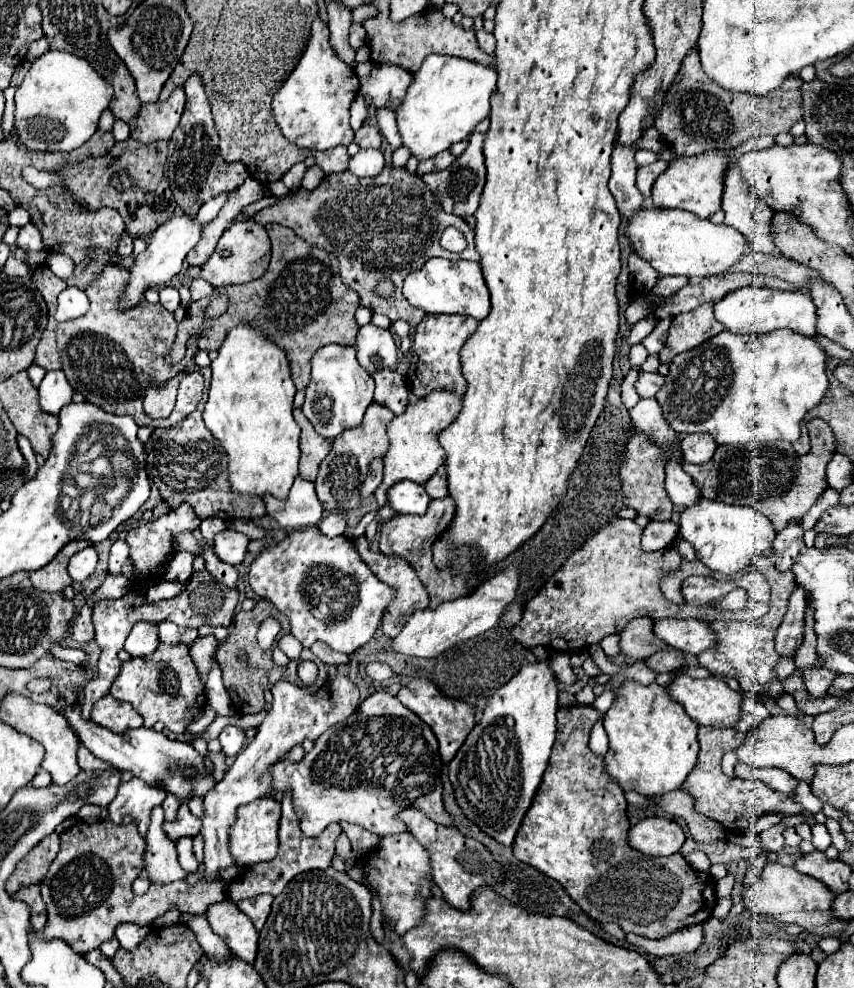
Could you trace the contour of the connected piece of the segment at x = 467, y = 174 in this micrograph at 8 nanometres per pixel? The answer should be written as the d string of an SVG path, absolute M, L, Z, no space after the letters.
M474 132L468 138L468 148L464 150L462 156L458 156L454 160L454 164L450 164L446 170L442 172L430 172L424 176L424 182L428 184L428 188L432 190L432 194L438 198L438 202L442 204L442 208L450 214L456 216L470 216L476 212L478 202L480 202L480 194L484 190L486 184L486 166L484 166L484 154L482 154L482 146L484 146L486 134Z

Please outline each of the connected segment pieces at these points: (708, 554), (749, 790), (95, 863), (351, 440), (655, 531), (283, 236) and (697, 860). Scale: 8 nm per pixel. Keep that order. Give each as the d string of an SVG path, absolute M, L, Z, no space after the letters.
M700 498L696 504L688 506L680 514L680 538L688 540L698 558L720 574L734 574L752 564L762 552L772 550L772 540L776 532L772 522L754 508L730 506L724 502Z
M700 728L698 730L698 742L700 742L700 756L698 766L690 772L690 778L684 782L684 790L690 792L696 800L696 810L708 818L714 818L720 822L728 832L738 828L738 832L746 832L752 828L754 820L776 812L782 818L788 816L806 816L806 810L800 802L792 800L790 796L784 796L780 792L774 792L760 780L746 780L746 778L728 778L722 772L722 756L730 750L736 750L740 742L746 736L734 728Z
M76 820L70 830L60 834L60 852L40 884L42 898L48 906L44 936L62 938L74 952L86 954L114 938L114 930L122 922L150 926L170 906L178 906L186 914L204 914L210 904L226 900L224 882L206 886L202 880L196 886L188 886L184 880L170 886L150 886L144 896L134 896L132 880L142 874L142 850L144 838L136 824L114 826L110 820L92 824Z
M372 404L366 410L366 416L364 416L360 426L344 430L334 440L334 450L322 460L322 466L320 466L320 472L318 472L318 478L316 478L316 494L318 494L318 500L322 502L322 508L326 512L360 508L362 496L358 494L360 492L358 486L366 480L368 464L376 456L384 456L388 452L386 426L392 418L394 418L394 414L388 408L384 408L380 404Z
M670 520L666 522L650 522L646 528L644 528L644 534L642 534L642 548L646 552L654 552L654 550L662 550L666 546L670 546L678 536L678 526Z
M266 224L264 228L272 242L272 260L268 272L248 284L232 286L230 290L226 290L226 286L214 290L212 298L228 296L228 310L212 322L204 338L200 336L198 346L200 350L218 350L222 338L238 322L262 326L262 330L266 330L266 334L270 334L278 346L290 352L292 378L296 388L302 390L310 382L312 356L322 346L354 346L360 328L354 318L356 308L360 306L360 296L340 280L338 260L332 254L310 246L302 238L296 238L296 234L282 224Z
M700 850L688 854L686 860L690 862L690 866L694 866L694 868L700 870L700 872L708 872L708 868L710 868L710 860L708 860L708 856L706 856L704 852L700 852Z

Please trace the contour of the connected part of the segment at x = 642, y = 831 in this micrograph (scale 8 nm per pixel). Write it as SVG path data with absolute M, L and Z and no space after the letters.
M646 818L630 828L630 846L650 856L670 856L676 854L686 836L678 822L668 818Z

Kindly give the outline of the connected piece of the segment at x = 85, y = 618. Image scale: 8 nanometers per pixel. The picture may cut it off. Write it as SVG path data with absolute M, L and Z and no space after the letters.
M82 608L78 618L72 622L72 638L78 642L88 642L92 640L92 610Z

